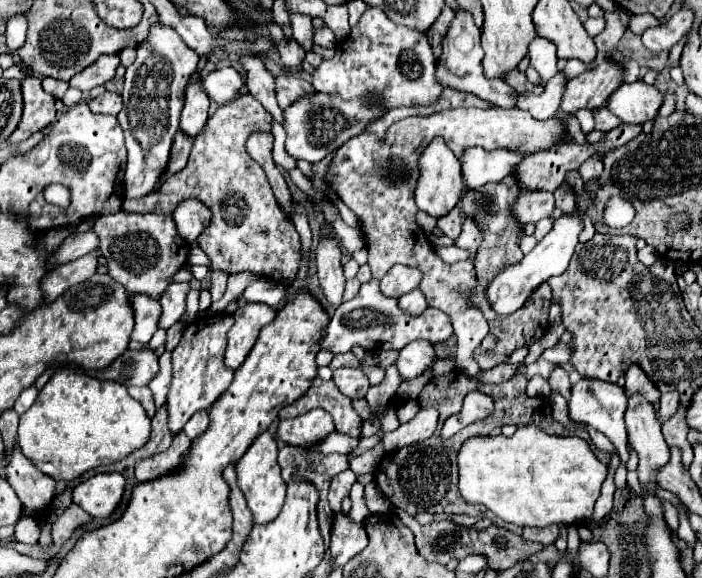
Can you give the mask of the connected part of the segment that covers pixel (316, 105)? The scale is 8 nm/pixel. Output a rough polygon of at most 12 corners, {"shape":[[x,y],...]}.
{"shape":[[313,94],[285,110],[285,150],[319,162],[385,114]]}

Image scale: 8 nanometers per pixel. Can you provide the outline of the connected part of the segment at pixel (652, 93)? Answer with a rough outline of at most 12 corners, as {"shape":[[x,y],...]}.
{"shape":[[643,80],[621,84],[607,108],[627,124],[657,116],[661,92]]}

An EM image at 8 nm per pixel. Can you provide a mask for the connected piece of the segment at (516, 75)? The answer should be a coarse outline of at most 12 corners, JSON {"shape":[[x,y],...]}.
{"shape":[[513,70],[505,76],[517,94],[539,94],[541,86],[531,84],[525,74]]}

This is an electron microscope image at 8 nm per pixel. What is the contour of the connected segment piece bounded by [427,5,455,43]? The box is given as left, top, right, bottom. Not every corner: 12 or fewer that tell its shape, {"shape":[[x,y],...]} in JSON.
{"shape":[[445,5],[427,32],[432,43],[434,31],[447,31],[454,11]]}

